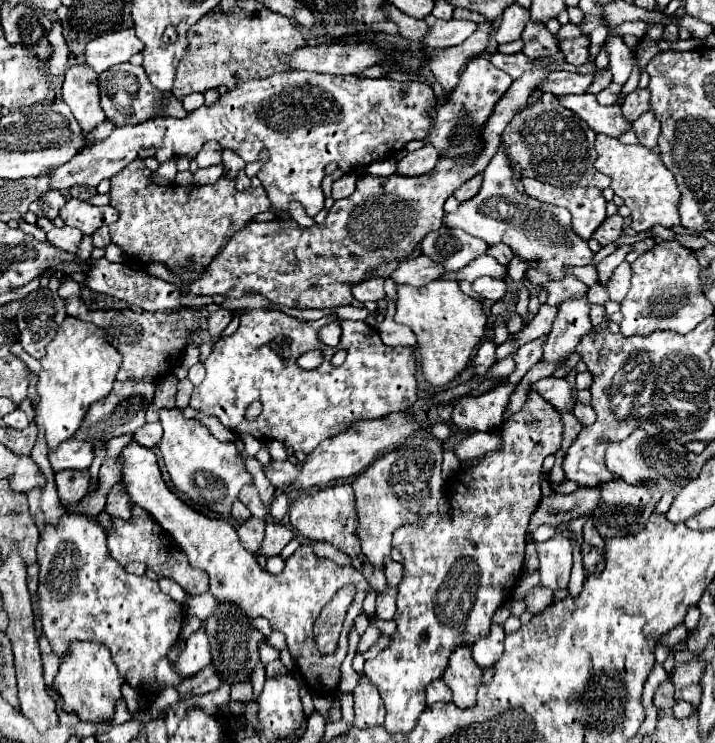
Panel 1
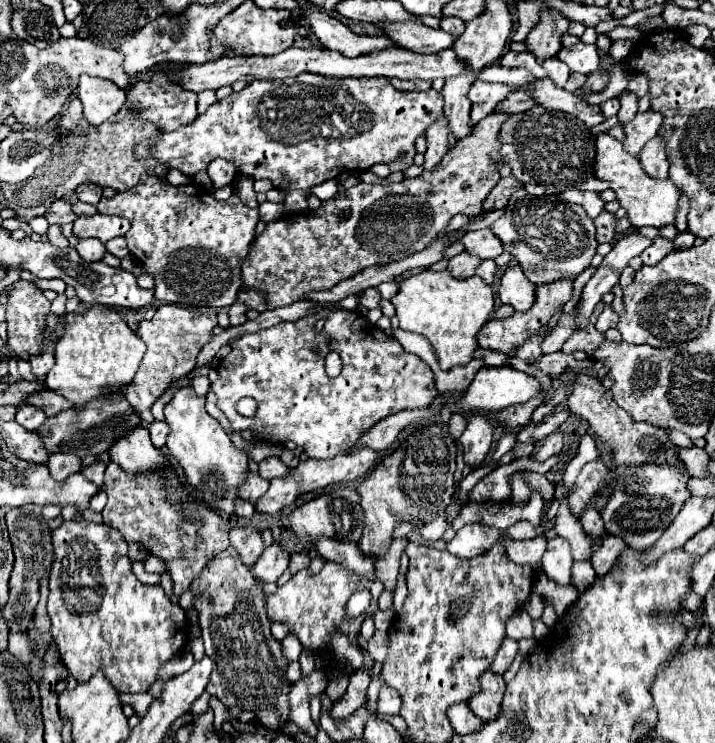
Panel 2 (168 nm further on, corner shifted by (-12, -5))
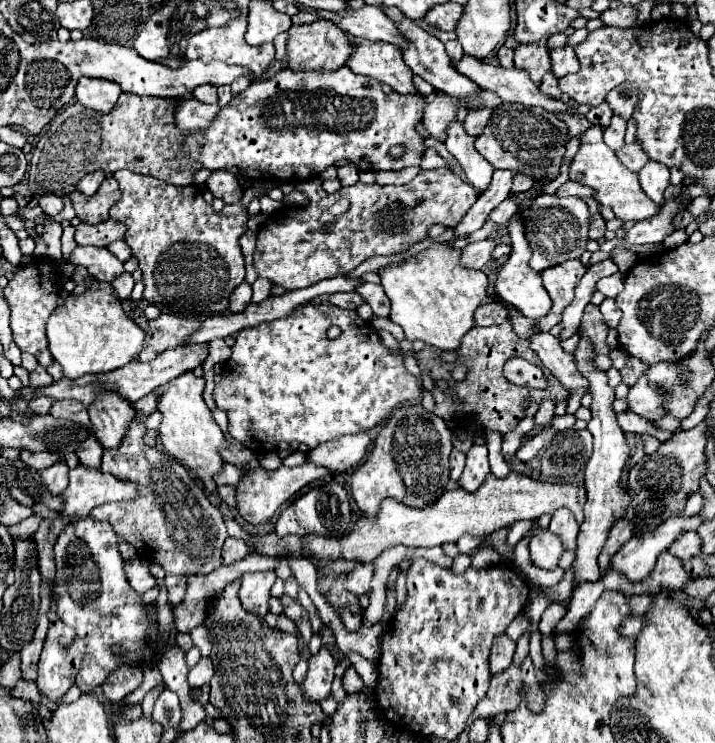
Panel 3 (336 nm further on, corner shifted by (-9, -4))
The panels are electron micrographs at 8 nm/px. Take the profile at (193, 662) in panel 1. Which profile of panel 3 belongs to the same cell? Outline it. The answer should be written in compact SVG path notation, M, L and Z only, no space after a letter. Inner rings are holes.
M169 689L163 691L157 701L155 701L155 709L153 709L153 719L157 723L161 723L163 727L175 727L181 721L181 705L179 705L179 697L177 693L171 693Z

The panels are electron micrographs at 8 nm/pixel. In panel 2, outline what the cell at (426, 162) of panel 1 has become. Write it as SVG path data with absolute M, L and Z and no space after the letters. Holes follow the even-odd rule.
M438 118L436 122L432 122L426 130L426 138L428 138L428 150L424 154L424 158L426 158L424 168L432 170L432 166L436 166L440 162L440 158L448 152L448 122L446 122L446 118Z

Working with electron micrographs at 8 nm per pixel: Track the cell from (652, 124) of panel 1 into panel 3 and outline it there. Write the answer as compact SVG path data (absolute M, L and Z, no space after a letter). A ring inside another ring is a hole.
M647 161L639 171L641 189L659 205L663 205L663 193L669 187L669 169L657 161Z

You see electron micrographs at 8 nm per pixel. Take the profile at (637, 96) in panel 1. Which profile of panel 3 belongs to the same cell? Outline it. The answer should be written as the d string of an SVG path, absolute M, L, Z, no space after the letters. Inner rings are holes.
M633 141L633 143L629 143L629 145L623 145L615 155L619 157L619 161L621 161L625 167L629 167L629 169L635 171L635 173L649 161L649 157L645 157L645 151L641 149L641 145L637 145L637 141Z

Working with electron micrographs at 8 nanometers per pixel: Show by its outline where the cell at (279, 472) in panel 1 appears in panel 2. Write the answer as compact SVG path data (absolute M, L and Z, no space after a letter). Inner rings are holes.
M266 458L258 464L258 474L266 480L272 480L272 478L282 478L284 474L288 474L288 466L280 462L280 458Z

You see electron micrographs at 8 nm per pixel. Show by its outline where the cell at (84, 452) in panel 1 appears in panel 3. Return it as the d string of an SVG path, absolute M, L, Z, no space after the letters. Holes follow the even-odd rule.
M57 461L57 463L53 463L51 467L43 469L43 471L41 471L41 477L43 477L47 489L49 489L51 493L59 495L59 493L65 491L65 487L67 487L67 483L69 483L67 473L69 473L69 467L67 467L63 461Z

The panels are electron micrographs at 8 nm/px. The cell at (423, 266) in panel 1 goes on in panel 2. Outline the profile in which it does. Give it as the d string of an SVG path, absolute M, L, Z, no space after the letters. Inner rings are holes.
M462 252L458 256L454 256L448 264L448 270L452 272L454 278L468 278L468 276L474 276L478 266L482 264L482 260L470 252Z

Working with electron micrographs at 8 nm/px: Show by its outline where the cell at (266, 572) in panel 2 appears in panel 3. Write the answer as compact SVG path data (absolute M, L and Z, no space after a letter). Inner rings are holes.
M245 573L239 589L239 599L245 605L245 609L263 617L269 611L267 599L275 579L277 579L275 573Z

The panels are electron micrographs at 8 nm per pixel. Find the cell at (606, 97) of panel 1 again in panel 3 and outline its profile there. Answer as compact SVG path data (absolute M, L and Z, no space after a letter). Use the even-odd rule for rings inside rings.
M601 103L597 107L591 107L591 111L585 115L593 125L601 125L607 127L611 117L613 117L613 109L609 107L609 103Z

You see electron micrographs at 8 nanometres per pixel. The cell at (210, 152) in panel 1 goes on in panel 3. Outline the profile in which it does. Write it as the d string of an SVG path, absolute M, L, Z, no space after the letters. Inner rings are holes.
M225 169L211 171L211 177L207 179L207 189L213 193L213 197L221 197L225 203L235 203L243 195L237 177Z

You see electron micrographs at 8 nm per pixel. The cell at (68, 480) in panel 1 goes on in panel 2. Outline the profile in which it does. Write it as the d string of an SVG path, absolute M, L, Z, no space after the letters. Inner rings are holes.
M94 460L90 466L82 470L82 474L88 476L90 482L96 482L96 486L104 486L104 470L106 470L106 462Z

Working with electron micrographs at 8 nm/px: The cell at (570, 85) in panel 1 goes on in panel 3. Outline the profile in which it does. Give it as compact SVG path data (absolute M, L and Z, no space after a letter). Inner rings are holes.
M489 107L489 109L473 109L473 111L469 111L467 119L463 121L465 131L467 131L469 135L473 135L473 137L481 135L483 129L485 129L485 125L487 125L487 121L489 121L489 117L491 117L495 111L497 111L495 107Z

